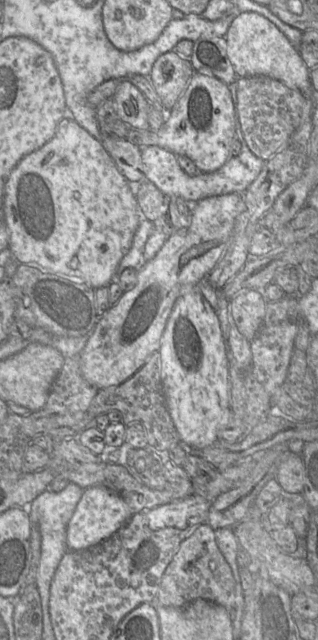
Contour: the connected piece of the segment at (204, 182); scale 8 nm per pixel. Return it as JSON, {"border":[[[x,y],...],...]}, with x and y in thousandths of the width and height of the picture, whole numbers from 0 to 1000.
{"border":[[[745,128],[723,131],[717,136],[736,167],[739,214],[758,223],[758,236],[745,244],[723,245],[692,264],[664,270],[626,270],[616,275],[594,275],[563,259],[557,242],[544,238],[497,228],[437,230],[443,250],[456,261],[459,281],[478,284],[522,306],[553,306],[579,311],[601,331],[616,316],[632,311],[723,302],[764,303],[808,278],[833,256],[830,250],[792,239],[764,214],[745,158]]]}

